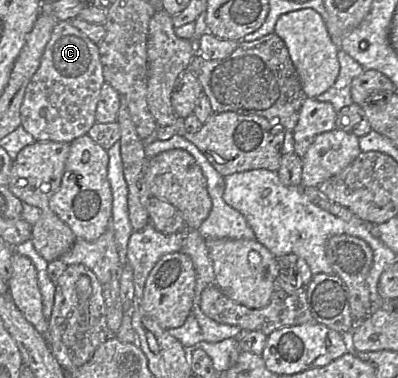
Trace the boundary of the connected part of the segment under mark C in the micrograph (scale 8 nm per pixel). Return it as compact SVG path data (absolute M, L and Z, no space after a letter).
M68 20L58 22L40 65L25 89L20 107L21 126L35 141L71 142L87 134L95 123L95 111L104 83L97 44Z

